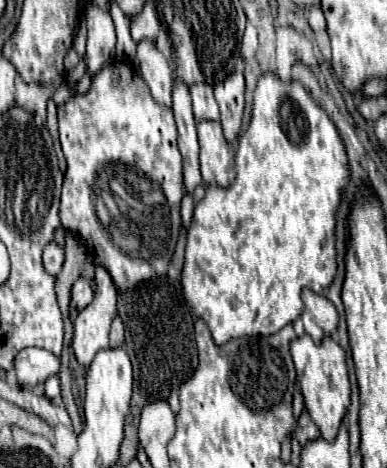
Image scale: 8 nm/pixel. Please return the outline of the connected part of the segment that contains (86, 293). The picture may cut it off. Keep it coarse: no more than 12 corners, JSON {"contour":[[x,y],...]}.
{"contour":[[81,276],[72,286],[72,321],[91,303],[91,278]]}

